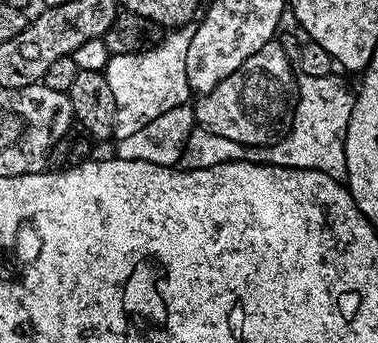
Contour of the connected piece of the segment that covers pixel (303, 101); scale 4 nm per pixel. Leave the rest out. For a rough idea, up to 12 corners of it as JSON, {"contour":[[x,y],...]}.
{"contour":[[338,75],[299,76],[288,136],[255,162],[347,180],[356,97]]}

